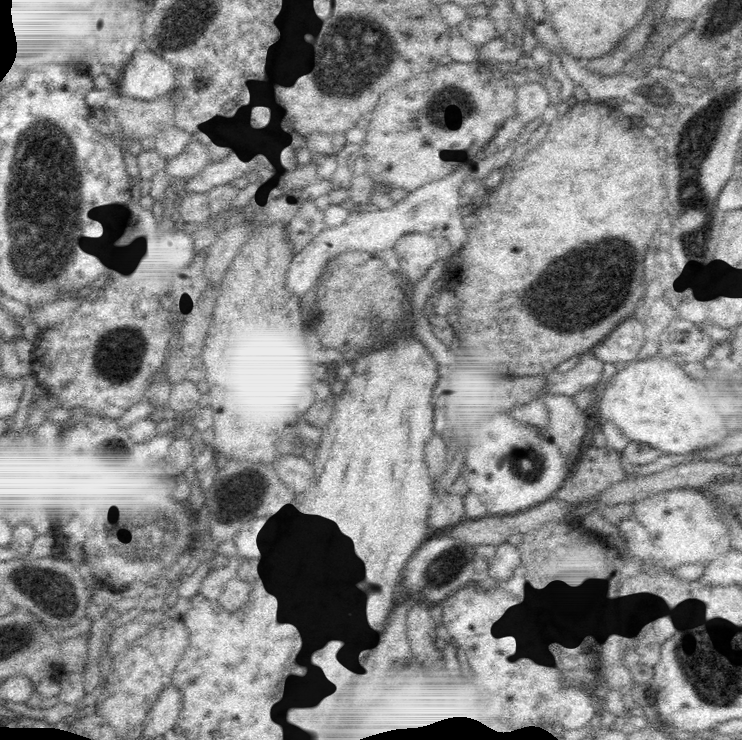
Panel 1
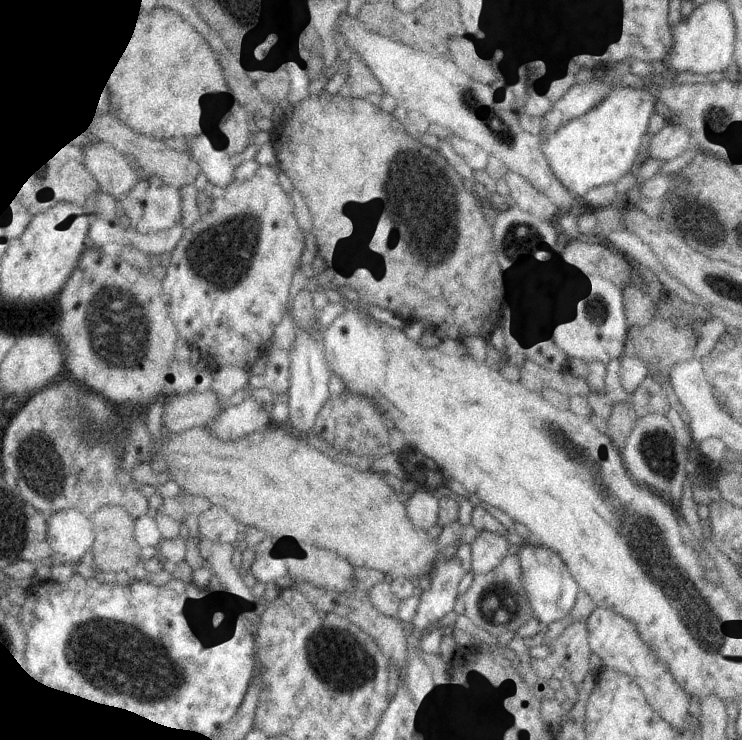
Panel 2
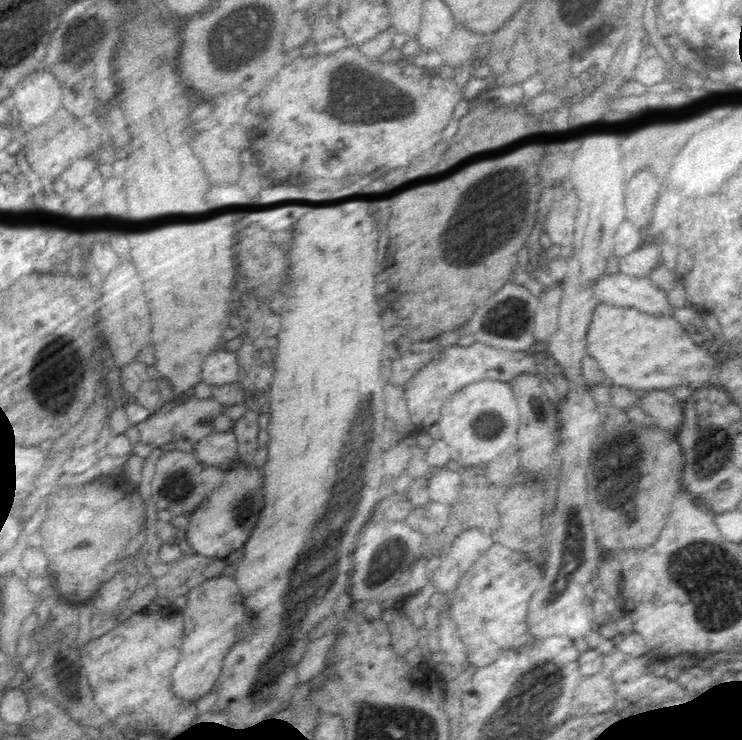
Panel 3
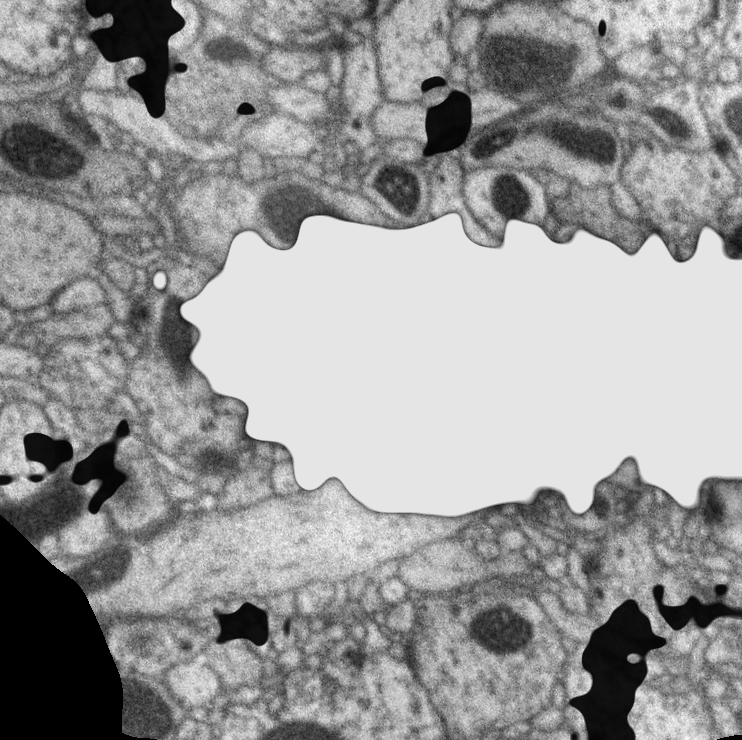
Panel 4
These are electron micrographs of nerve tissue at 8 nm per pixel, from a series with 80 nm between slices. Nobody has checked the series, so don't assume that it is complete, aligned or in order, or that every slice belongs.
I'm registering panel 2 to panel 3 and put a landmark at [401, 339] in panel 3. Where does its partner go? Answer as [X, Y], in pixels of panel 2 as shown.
[483, 344]

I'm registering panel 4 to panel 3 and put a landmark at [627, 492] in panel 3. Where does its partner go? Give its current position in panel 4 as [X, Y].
[556, 53]

